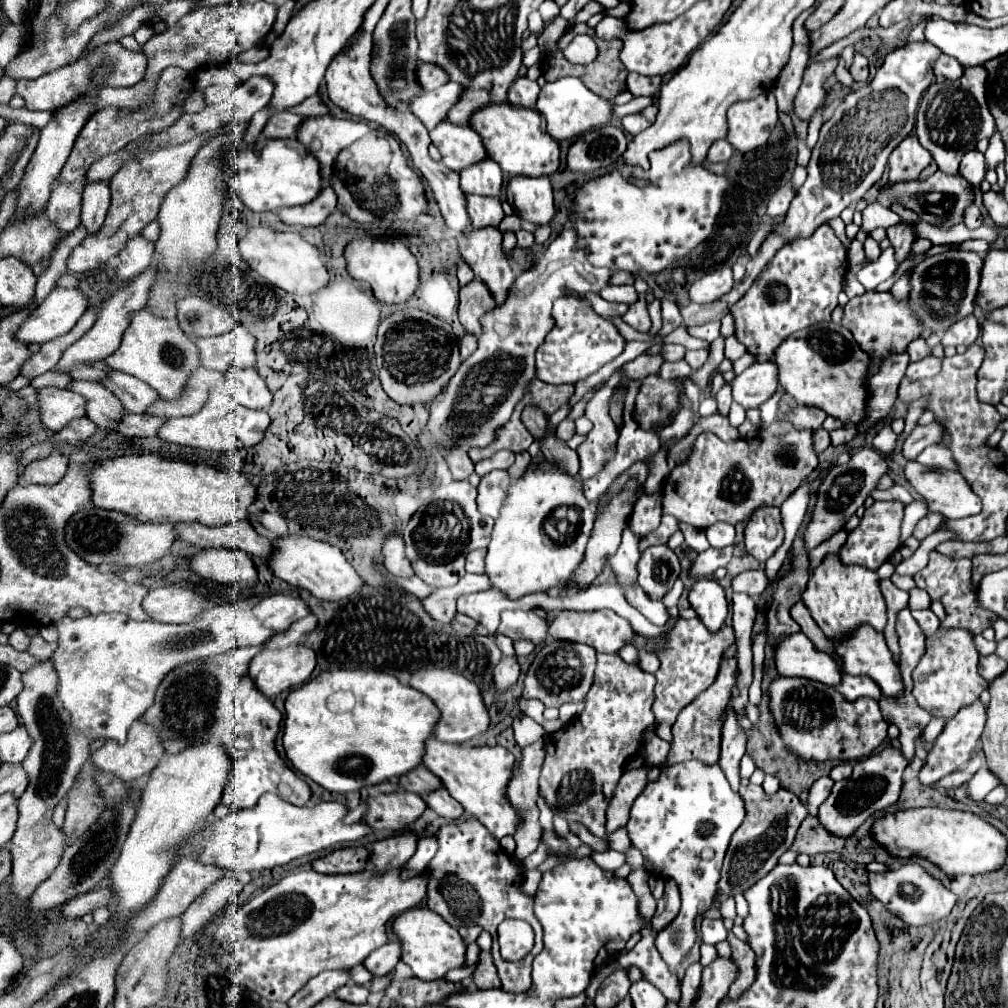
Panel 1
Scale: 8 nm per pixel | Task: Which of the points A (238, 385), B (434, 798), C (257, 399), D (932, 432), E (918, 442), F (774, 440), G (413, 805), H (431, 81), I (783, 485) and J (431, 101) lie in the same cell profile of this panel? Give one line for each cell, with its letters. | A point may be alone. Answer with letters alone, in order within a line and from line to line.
A C
B
D E
F I
G
H
J

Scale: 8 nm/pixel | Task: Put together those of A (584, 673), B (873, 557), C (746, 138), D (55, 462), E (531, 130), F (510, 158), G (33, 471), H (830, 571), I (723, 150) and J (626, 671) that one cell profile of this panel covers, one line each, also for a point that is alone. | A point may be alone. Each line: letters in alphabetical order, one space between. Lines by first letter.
A
B
C
D G
E F
H
I
J

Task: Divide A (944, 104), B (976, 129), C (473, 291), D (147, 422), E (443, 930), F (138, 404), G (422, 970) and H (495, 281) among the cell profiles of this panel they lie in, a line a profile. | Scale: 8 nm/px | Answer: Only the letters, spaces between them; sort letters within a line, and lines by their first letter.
A B
C
D
E G
F
H

